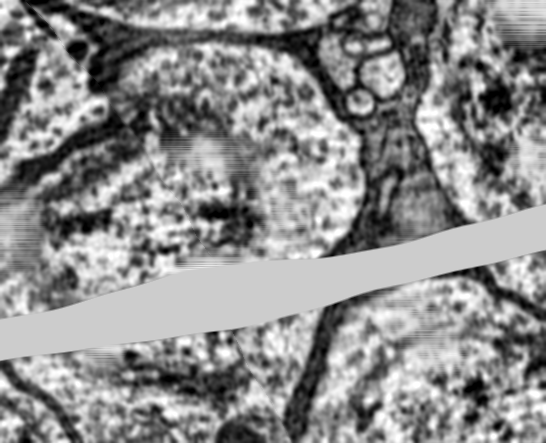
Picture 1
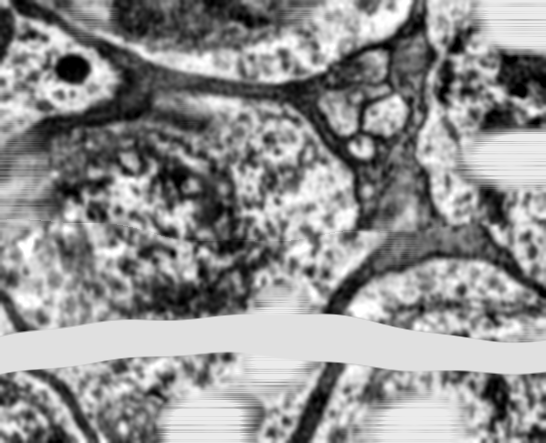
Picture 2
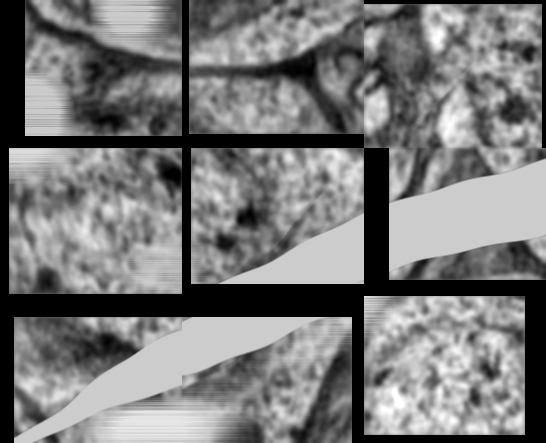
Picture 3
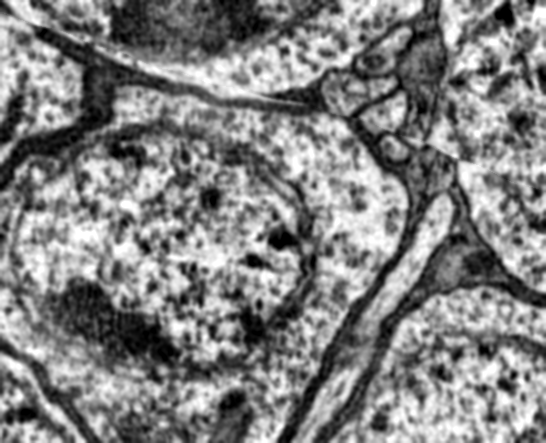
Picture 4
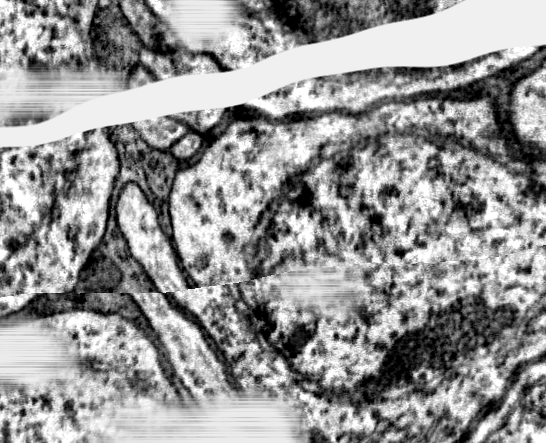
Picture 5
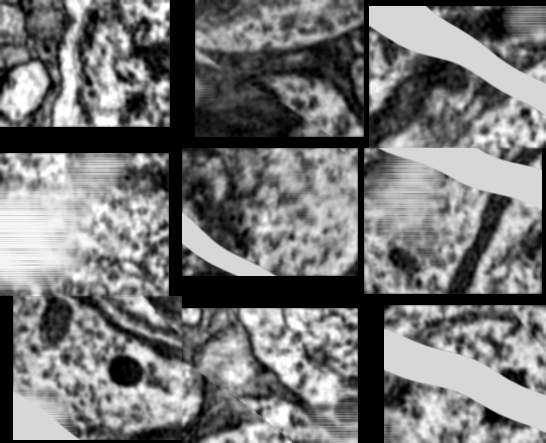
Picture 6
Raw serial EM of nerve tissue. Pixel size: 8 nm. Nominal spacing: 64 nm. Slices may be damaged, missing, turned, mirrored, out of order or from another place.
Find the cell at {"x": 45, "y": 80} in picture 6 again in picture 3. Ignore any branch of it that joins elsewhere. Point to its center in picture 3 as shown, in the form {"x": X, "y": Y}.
{"x": 369, "y": 113}

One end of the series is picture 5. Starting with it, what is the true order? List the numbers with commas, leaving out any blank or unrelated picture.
5, 4, 3, 1, 2, 6

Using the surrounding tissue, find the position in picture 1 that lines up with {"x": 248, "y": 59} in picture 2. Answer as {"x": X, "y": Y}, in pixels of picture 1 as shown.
{"x": 245, "y": 5}

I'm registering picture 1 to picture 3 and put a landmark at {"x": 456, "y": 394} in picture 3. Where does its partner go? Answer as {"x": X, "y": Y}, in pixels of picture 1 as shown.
{"x": 451, "y": 422}

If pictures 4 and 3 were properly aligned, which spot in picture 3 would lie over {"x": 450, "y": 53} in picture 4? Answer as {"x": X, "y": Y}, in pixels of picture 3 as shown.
{"x": 437, "y": 52}

